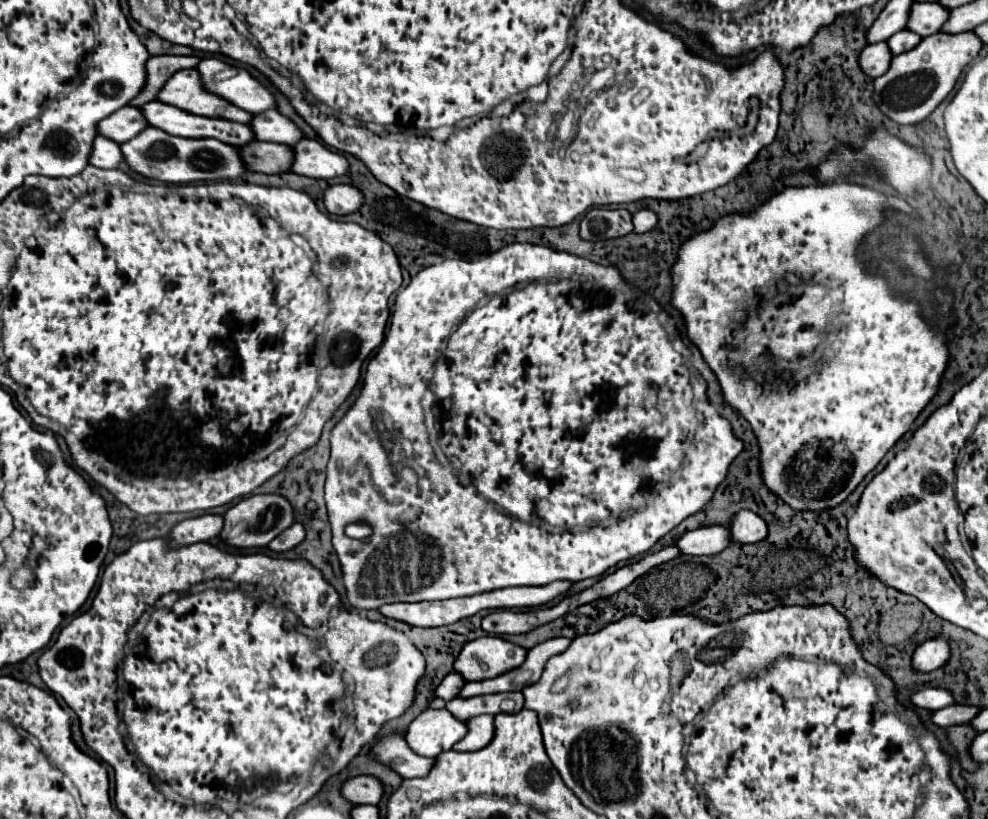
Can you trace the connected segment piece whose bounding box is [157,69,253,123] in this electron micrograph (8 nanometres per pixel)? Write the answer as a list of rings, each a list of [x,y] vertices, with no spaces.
[[[183,69],[175,73],[163,85],[157,99],[195,115],[223,117],[223,119],[239,121],[239,123],[249,123],[253,119],[253,115],[245,113],[243,109],[237,109],[237,105],[225,101],[223,97],[213,97],[213,93],[209,93],[201,85],[201,77],[197,69]]]

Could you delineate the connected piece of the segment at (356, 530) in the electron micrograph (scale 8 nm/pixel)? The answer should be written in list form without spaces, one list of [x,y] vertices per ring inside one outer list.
[[[351,523],[351,525],[347,525],[345,533],[349,537],[353,537],[353,539],[363,539],[363,537],[367,537],[371,533],[371,527],[367,523]]]

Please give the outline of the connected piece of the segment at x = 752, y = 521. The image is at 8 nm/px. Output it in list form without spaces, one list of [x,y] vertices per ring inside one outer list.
[[[739,511],[731,521],[731,533],[735,543],[757,543],[767,537],[767,523],[753,511]]]

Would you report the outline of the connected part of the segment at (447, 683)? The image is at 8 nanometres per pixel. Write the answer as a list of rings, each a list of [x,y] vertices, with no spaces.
[[[453,671],[453,673],[449,673],[449,675],[441,681],[441,685],[435,689],[435,695],[441,697],[441,699],[445,699],[445,701],[451,701],[451,699],[455,699],[455,697],[459,695],[459,691],[461,691],[463,685],[465,685],[465,679],[463,679],[457,671]]]

